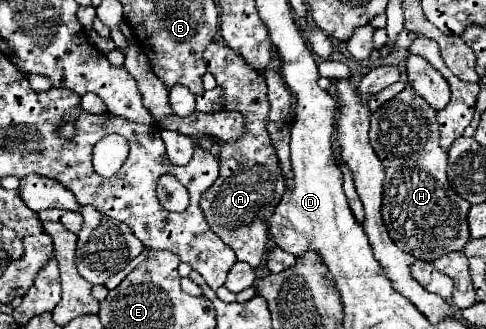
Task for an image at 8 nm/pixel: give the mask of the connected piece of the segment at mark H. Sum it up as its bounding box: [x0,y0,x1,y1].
[370,94,470,262]

